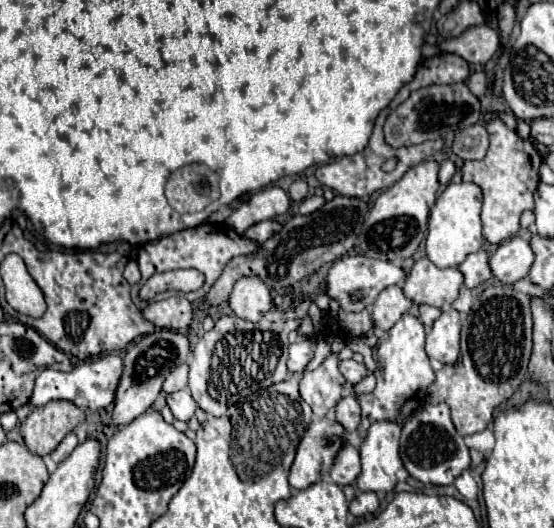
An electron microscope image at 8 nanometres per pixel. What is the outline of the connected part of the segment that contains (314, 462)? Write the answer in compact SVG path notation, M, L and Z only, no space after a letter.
M332 418L312 422L306 428L288 476L292 488L304 490L322 480L322 474L326 474L334 462L334 454L342 448L342 432L342 426Z

